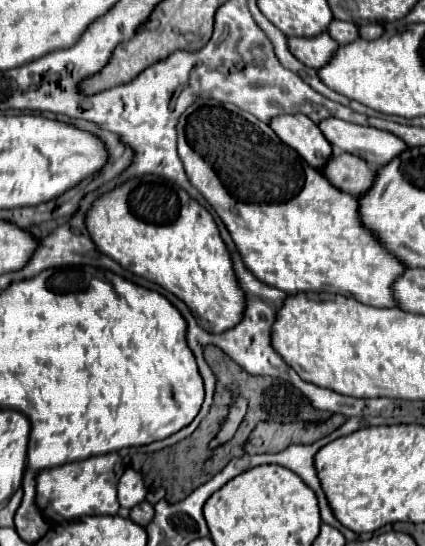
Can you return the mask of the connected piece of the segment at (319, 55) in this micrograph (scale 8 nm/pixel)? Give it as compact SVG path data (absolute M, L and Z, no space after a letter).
M327 32L313 38L287 38L287 44L299 62L315 70L325 66L339 46L337 42L333 42L333 38L329 38Z

